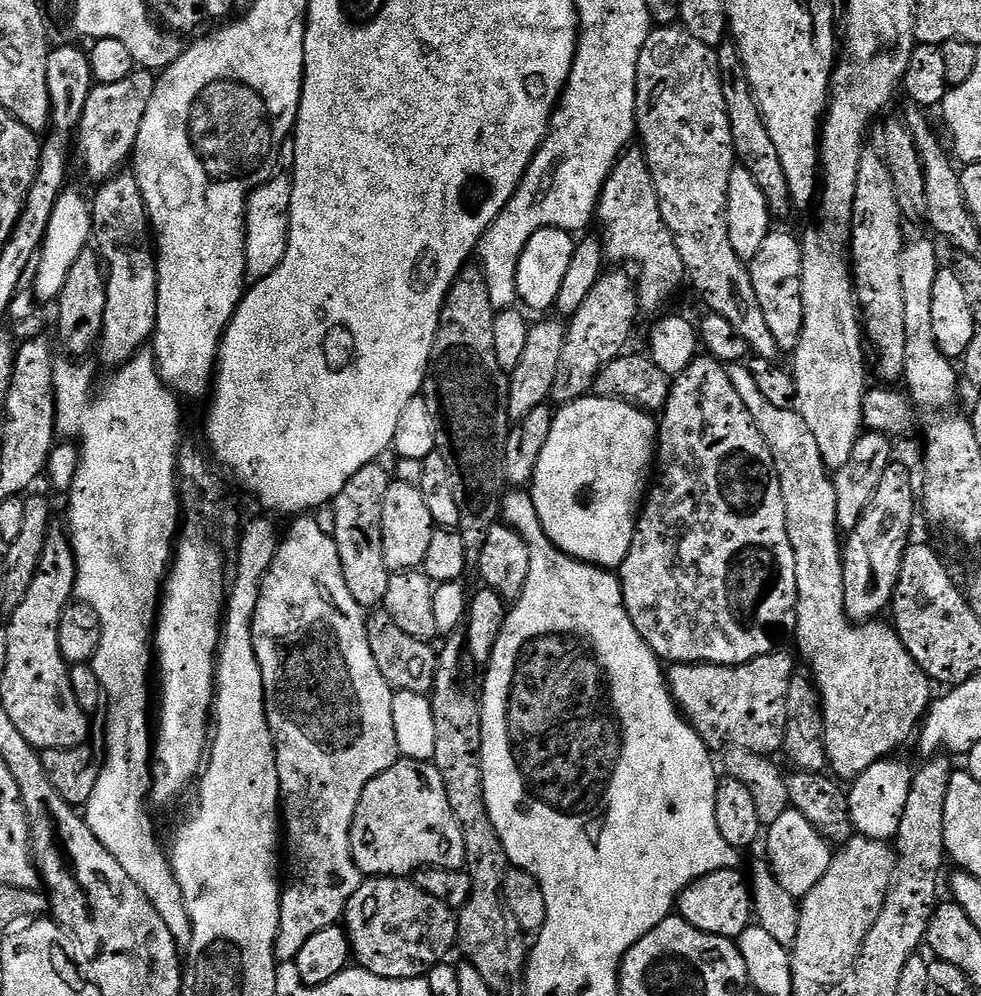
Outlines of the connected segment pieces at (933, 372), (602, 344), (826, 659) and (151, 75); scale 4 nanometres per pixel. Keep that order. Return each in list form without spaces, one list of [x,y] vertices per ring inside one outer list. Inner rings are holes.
[[[909,239],[904,245],[904,252],[902,253],[902,298],[906,301],[906,366],[904,367],[904,374],[902,377],[903,383],[908,383],[908,388],[906,387],[907,395],[910,397],[913,405],[917,409],[923,410],[925,408],[928,412],[944,412],[952,403],[956,400],[956,370],[958,374],[958,368],[953,361],[948,359],[946,354],[942,354],[942,350],[938,350],[938,338],[934,336],[934,317],[932,313],[933,295],[934,295],[934,278],[942,267],[942,261],[940,261],[940,256],[936,253],[936,248],[928,240],[912,240]]]
[[[616,270],[607,271],[603,276],[600,277],[600,281],[594,286],[594,290],[590,290],[590,295],[586,298],[586,302],[582,302],[582,306],[578,306],[578,310],[573,314],[573,316],[567,321],[566,324],[566,342],[562,348],[562,362],[558,366],[558,378],[554,378],[554,386],[552,387],[551,399],[553,401],[557,400],[557,405],[563,406],[569,404],[571,400],[578,400],[584,397],[587,397],[589,393],[593,391],[596,379],[598,374],[603,370],[606,365],[610,362],[614,362],[618,357],[625,355],[626,349],[624,348],[628,344],[628,339],[632,336],[632,327],[636,324],[636,315],[641,315],[642,309],[640,307],[640,294],[637,288],[637,285],[634,283],[633,277],[632,280],[628,276],[619,276],[618,273],[612,272]]]
[[[743,363],[731,365],[728,373],[730,382],[734,382],[734,390],[738,390],[746,410],[750,410],[750,418],[754,418],[762,438],[766,438],[766,446],[778,470],[778,482],[782,486],[782,498],[786,502],[786,522],[790,542],[794,546],[794,562],[798,578],[794,644],[800,647],[799,655],[802,660],[804,655],[805,662],[812,667],[810,676],[815,683],[816,691],[820,693],[820,709],[824,711],[824,745],[831,771],[841,781],[852,782],[868,767],[898,753],[896,751],[911,736],[913,739],[917,735],[934,699],[932,693],[934,682],[924,673],[922,666],[918,666],[918,662],[910,658],[906,646],[900,641],[900,635],[891,623],[857,624],[846,614],[842,529],[836,521],[838,514],[836,482],[824,464],[822,450],[818,450],[818,441],[814,439],[814,434],[810,434],[810,426],[806,426],[796,408],[778,410],[778,406],[773,406],[762,395],[762,390],[758,390],[754,374]]]
[[[133,70],[122,82],[93,87],[78,129],[78,156],[84,159],[90,179],[108,181],[123,169],[120,167],[124,163],[131,161],[138,130],[142,130],[142,118],[146,118],[146,106],[150,106],[150,98],[154,98],[157,79],[155,71]]]

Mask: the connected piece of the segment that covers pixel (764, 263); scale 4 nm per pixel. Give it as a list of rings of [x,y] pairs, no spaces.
[[[773,230],[762,242],[758,254],[748,264],[750,282],[754,282],[754,294],[758,294],[758,306],[770,325],[770,334],[778,342],[781,353],[795,353],[802,334],[802,250],[801,241],[788,232]]]

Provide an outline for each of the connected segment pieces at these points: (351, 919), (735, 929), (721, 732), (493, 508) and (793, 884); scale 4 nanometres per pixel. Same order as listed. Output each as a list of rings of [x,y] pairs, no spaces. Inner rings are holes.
[[[378,876],[368,878],[350,898],[342,917],[342,927],[348,933],[352,947],[352,960],[378,978],[391,980],[418,980],[427,977],[431,968],[441,963],[451,948],[457,947],[456,922],[458,916],[453,909],[446,907],[438,898],[430,898],[408,878]]]
[[[735,867],[726,870],[714,870],[680,891],[678,914],[690,926],[702,930],[706,934],[721,936],[727,940],[736,940],[744,930],[753,923],[752,894],[749,891],[749,881],[742,871],[735,872]]]
[[[777,650],[745,664],[672,664],[667,669],[672,700],[709,749],[724,750],[731,746],[766,757],[783,749],[786,698],[797,671],[797,657],[784,651],[788,650]]]
[[[465,266],[460,275],[452,283],[452,289],[440,311],[440,329],[434,338],[432,362],[428,366],[428,374],[424,377],[422,395],[430,406],[430,414],[434,414],[437,426],[436,451],[446,458],[446,466],[450,470],[450,478],[454,486],[454,498],[458,502],[460,514],[459,533],[462,542],[466,542],[466,558],[469,565],[476,566],[480,562],[480,551],[486,542],[490,529],[498,523],[502,516],[506,481],[506,442],[510,431],[508,418],[508,381],[509,373],[498,366],[498,354],[494,354],[494,322],[497,309],[492,305],[488,283],[479,267]]]
[[[793,808],[767,827],[765,842],[768,846],[768,863],[776,880],[797,900],[803,899],[822,880],[834,855],[830,843],[800,811]]]

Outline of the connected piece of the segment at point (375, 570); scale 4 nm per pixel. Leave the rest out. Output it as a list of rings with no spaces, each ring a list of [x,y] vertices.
[[[377,462],[362,466],[346,486],[337,494],[330,507],[334,510],[337,526],[336,545],[338,558],[342,562],[342,574],[354,602],[363,605],[366,598],[363,592],[383,594],[390,575],[384,564],[384,547],[382,546],[382,502],[390,483],[390,472]]]

